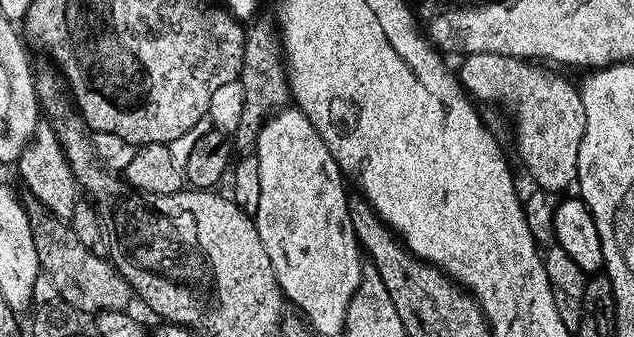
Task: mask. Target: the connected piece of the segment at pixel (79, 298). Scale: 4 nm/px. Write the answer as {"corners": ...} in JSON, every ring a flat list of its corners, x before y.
{"corners":[[41,207,29,210,32,235,35,237,36,254,39,255,41,272,54,284,59,298,79,315,97,315,109,309,125,310,132,301,130,284,118,274,105,256,97,257,93,248,76,239,73,228,65,220,46,212]]}

